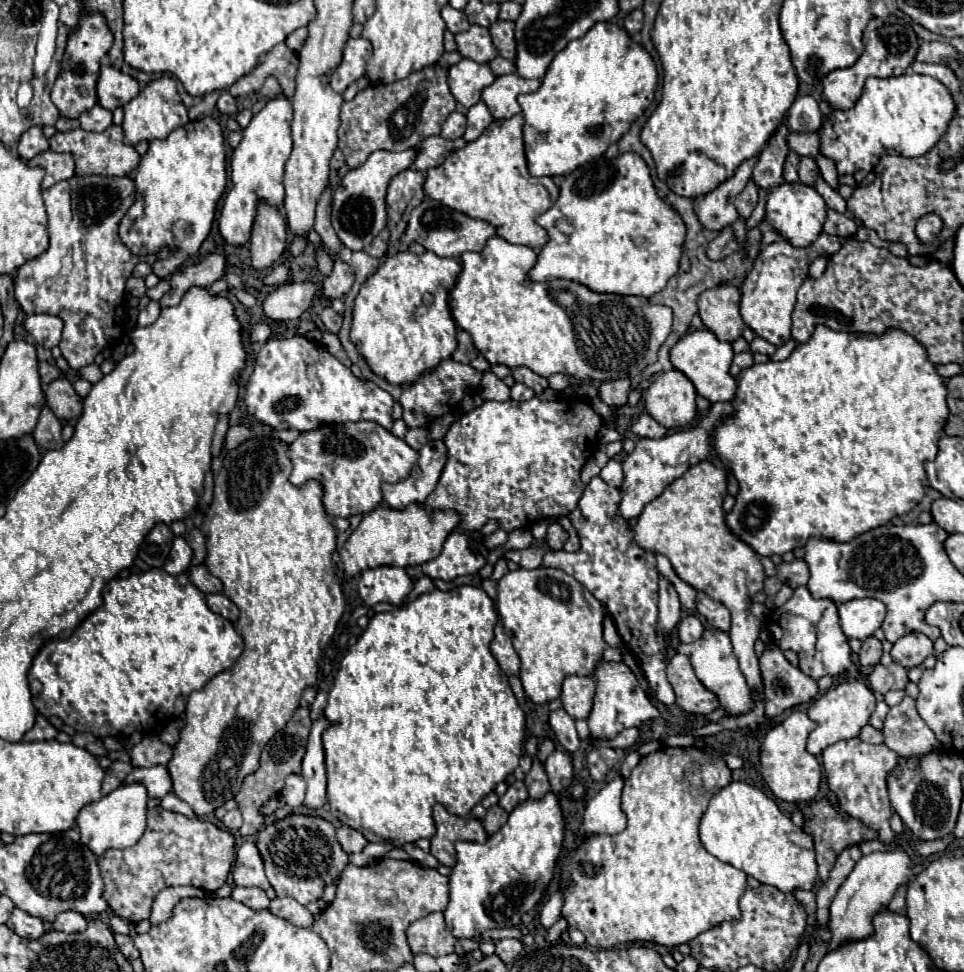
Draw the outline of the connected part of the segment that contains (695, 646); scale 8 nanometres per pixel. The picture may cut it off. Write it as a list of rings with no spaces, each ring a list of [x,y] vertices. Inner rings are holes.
[[[707,627],[701,635],[701,639],[689,643],[689,645],[679,645],[677,647],[679,653],[687,655],[691,659],[691,665],[695,669],[695,675],[697,679],[711,691],[717,695],[721,707],[725,709],[725,713],[731,717],[731,715],[747,715],[751,709],[753,709],[753,693],[751,693],[751,687],[747,683],[747,679],[743,679],[743,673],[739,671],[739,663],[733,655],[733,649],[731,649],[731,639],[727,633],[719,631],[719,629],[713,629],[713,627]]]

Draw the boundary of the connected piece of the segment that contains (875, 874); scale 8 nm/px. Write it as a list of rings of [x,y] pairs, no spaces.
[[[891,849],[891,851],[877,851],[871,855],[865,855],[857,861],[851,875],[845,879],[845,883],[839,887],[833,903],[831,903],[831,945],[829,949],[835,949],[839,943],[847,939],[865,939],[873,933],[871,917],[879,913],[883,907],[889,905],[893,899],[893,893],[899,885],[907,883],[911,875],[909,857],[903,849]]]

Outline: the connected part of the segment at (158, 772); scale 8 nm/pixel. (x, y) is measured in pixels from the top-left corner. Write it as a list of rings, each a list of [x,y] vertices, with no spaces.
[[[165,765],[151,767],[151,769],[133,769],[125,777],[123,783],[127,783],[127,785],[141,783],[147,787],[149,797],[155,797],[155,799],[161,799],[171,791],[171,777],[169,777],[169,771]]]

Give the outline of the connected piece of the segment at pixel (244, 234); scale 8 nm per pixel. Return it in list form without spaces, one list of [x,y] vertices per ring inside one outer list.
[[[271,99],[243,129],[243,139],[239,147],[231,155],[231,189],[225,195],[221,217],[219,217],[219,233],[231,247],[241,247],[249,243],[255,211],[259,205],[269,203],[271,207],[283,205],[283,167],[289,159],[293,139],[291,139],[291,119],[293,109],[287,99]]]

